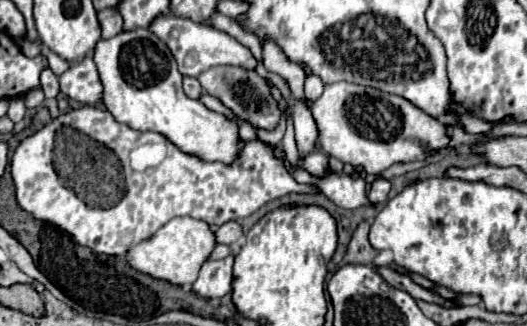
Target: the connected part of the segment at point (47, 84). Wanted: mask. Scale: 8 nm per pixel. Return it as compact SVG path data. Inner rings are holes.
M46 69L40 77L40 83L42 83L42 91L46 97L58 97L60 95L60 85L58 85L58 77Z

